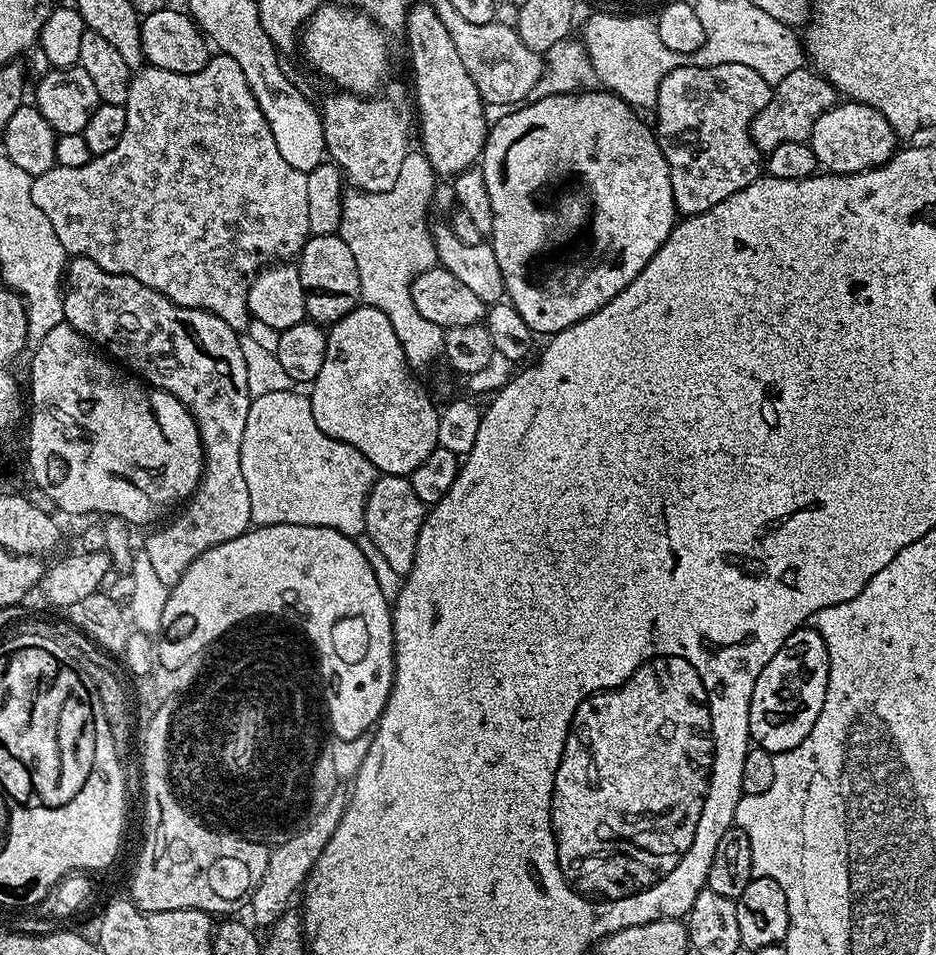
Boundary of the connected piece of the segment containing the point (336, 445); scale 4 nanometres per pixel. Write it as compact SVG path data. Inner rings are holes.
M293 390L291 392L279 392L278 394L262 394L253 399L250 410L246 414L246 430L242 430L240 461L242 462L242 478L246 478L246 486L250 493L250 514L252 515L253 525L293 524L294 526L318 526L319 528L333 528L353 538L363 537L365 535L364 511L366 510L366 502L376 481L378 471L371 464L370 459L366 458L354 446L335 440L318 428L318 424L314 420L309 397L304 392L303 394L300 392L303 391Z

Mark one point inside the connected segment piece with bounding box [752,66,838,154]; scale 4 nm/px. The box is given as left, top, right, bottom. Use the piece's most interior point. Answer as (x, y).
(798, 100)

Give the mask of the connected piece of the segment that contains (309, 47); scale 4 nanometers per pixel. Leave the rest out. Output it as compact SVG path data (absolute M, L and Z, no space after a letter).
M326 2L308 19L302 29L302 52L304 56L325 76L333 80L337 89L351 92L353 96L371 97L379 93L380 83L388 76L388 40L383 28L364 12L345 6L343 3Z

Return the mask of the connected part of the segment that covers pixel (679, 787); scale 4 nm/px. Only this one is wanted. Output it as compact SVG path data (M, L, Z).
M652 652L652 656L644 656L624 680L584 692L584 696L576 700L572 716L568 716L564 744L560 744L556 772L552 772L552 792L548 792L548 836L552 836L552 856L556 856L560 884L568 888L568 896L576 896L576 900L584 900L592 912L600 912L600 904L620 904L620 900L632 900L632 896L644 896L644 892L660 888L660 884L688 860L688 852L696 848L696 832L700 832L700 820L704 820L704 808L708 808L708 796L712 796L712 780L716 780L716 716L712 716L712 692L708 692L708 684L704 684L704 672L692 664L692 656L684 656L684 652Z

